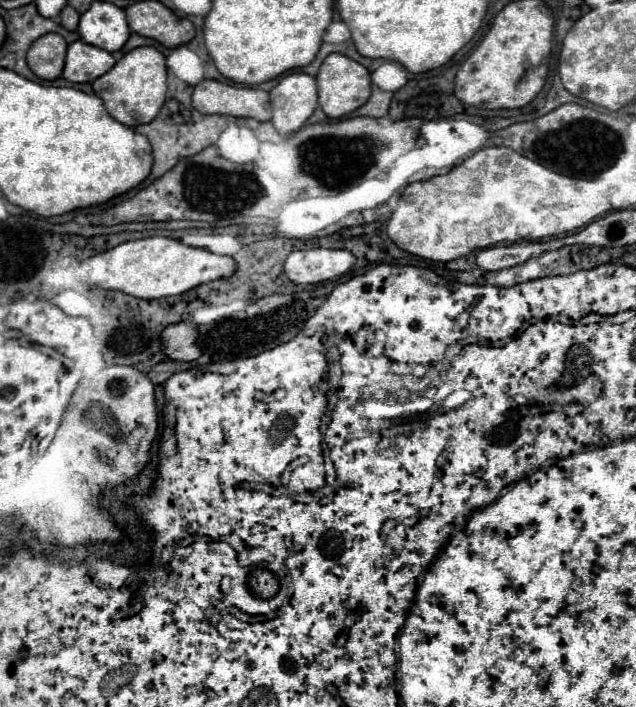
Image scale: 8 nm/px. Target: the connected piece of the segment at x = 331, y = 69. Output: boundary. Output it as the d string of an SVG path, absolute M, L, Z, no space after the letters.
M329 54L319 68L317 74L319 86L319 106L329 118L341 118L355 112L363 106L371 94L371 74L359 62L343 56L343 54Z

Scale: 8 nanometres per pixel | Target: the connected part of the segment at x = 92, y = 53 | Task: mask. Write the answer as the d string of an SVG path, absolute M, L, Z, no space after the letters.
M75 40L67 48L63 78L67 78L69 82L93 82L113 66L115 58L111 52Z

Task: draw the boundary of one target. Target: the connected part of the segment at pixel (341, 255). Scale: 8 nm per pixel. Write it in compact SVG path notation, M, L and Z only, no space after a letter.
M311 248L291 252L285 272L295 284L317 284L338 279L355 264L355 256L347 250Z

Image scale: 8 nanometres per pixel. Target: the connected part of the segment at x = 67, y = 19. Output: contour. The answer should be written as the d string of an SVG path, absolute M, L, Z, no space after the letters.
M65 6L63 10L61 10L61 14L59 14L59 22L61 22L61 26L65 26L67 30L77 30L77 26L79 26L79 12L73 8L73 6Z

